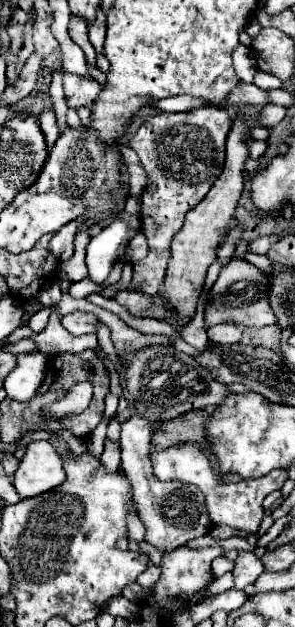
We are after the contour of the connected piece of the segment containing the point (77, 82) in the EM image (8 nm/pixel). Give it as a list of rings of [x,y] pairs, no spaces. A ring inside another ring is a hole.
[[[64,73],[64,93],[66,93],[68,107],[72,107],[72,109],[90,107],[100,93],[100,85],[94,79]]]

